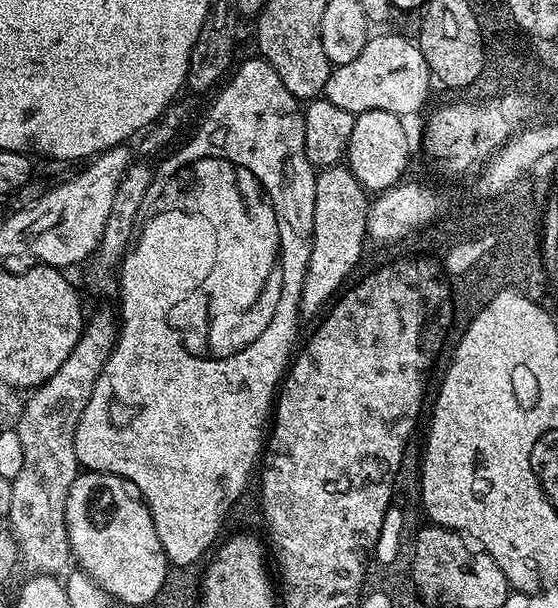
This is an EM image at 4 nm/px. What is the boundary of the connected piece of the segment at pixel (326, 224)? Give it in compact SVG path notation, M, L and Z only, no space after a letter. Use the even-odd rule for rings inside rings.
M344 164L333 165L330 169L323 169L317 173L313 242L301 288L300 316L302 318L320 318L326 306L338 296L342 286L354 276L353 268L360 263L361 252L364 251L365 245L367 246L367 219L370 204L370 194Z

